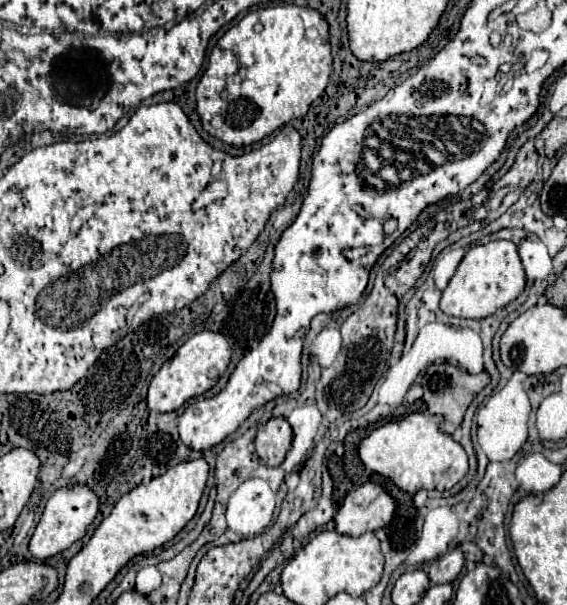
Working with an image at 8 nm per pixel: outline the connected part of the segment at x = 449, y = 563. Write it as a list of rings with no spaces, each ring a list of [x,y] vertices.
[[[459,547],[451,549],[449,553],[441,555],[429,565],[429,579],[431,583],[451,583],[463,569],[463,553]]]

